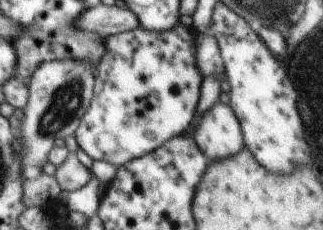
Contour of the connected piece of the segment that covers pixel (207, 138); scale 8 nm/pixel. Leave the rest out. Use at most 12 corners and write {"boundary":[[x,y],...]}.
{"boundary":[[226,99],[205,113],[193,140],[209,162],[245,147]]}

